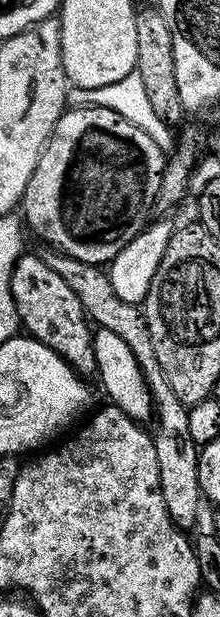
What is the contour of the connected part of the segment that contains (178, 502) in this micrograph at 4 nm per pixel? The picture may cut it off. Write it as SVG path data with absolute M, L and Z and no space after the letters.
M167 386L160 387L156 392L156 415L158 414L164 428L154 432L156 441L156 453L158 454L158 474L160 475L160 485L162 486L162 502L166 502L166 510L170 518L176 523L176 527L181 530L188 530L188 527L196 520L196 507L202 504L202 493L200 483L198 482L198 444L192 441L192 432L188 429L190 426L189 411L181 403L179 398Z

